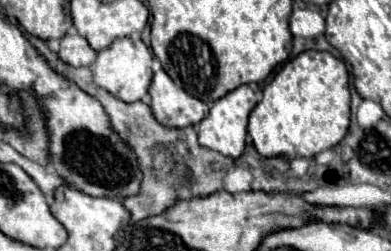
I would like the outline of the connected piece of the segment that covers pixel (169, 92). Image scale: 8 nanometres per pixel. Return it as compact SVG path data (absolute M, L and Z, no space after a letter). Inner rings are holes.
M162 69L154 73L150 97L152 115L164 127L192 127L208 115L208 105L180 89Z

